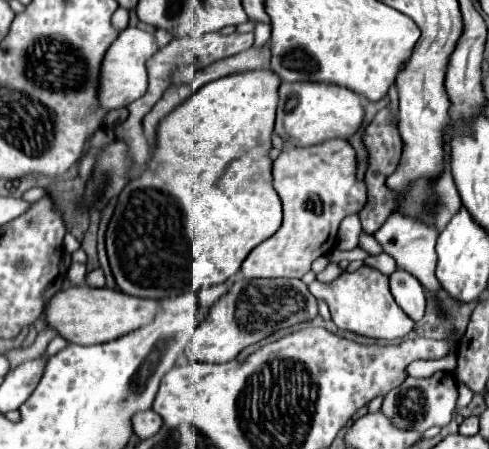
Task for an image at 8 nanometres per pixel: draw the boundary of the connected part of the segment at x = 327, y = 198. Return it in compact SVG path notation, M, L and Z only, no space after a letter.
M331 139L313 147L293 147L287 151L281 151L281 155L273 161L273 181L275 191L279 193L283 201L283 225L279 231L257 245L247 259L243 261L241 273L247 279L255 277L303 277L307 271L311 271L311 263L325 255L325 251L335 247L337 229L341 221L347 215L355 215L365 207L367 201L367 187L365 181L357 179L357 155L355 149L345 139Z

